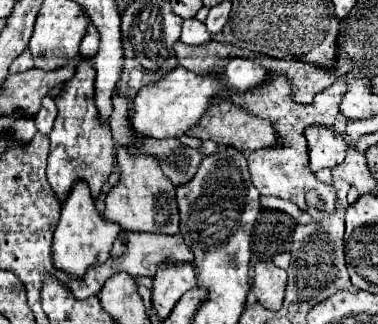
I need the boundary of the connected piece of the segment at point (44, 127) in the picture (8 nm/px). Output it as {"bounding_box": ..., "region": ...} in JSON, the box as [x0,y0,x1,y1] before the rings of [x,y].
{"bounding_box":[34,94,58,134],"region":[[[46,94],[44,100],[42,100],[40,112],[34,116],[34,122],[36,122],[36,128],[38,128],[40,134],[50,134],[52,132],[56,112],[58,110],[56,110],[56,104],[54,104],[54,96],[52,94]]]}

